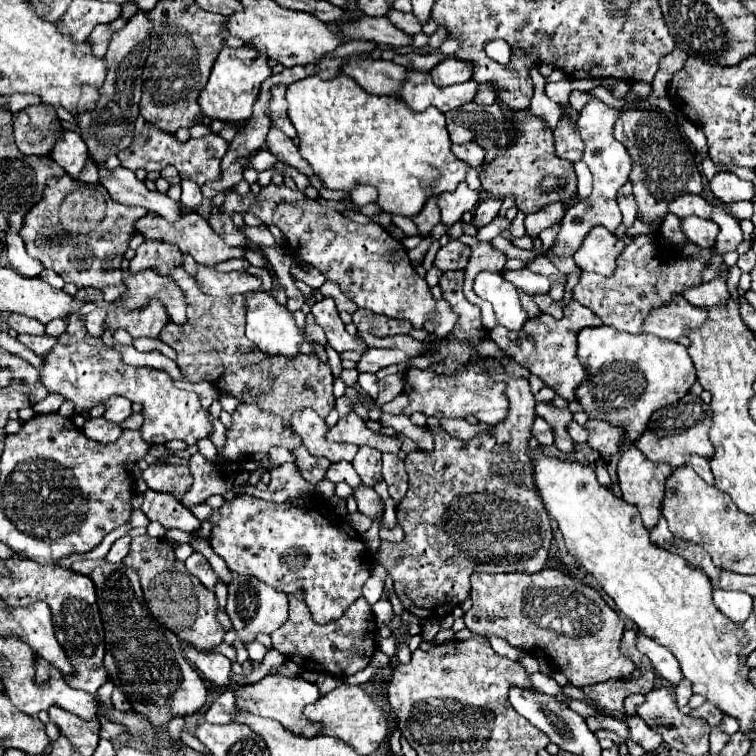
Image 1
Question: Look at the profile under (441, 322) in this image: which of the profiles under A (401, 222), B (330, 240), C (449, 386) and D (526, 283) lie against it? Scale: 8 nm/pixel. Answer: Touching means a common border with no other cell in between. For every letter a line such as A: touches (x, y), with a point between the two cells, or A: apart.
A: apart
B: touches (432, 316)
C: touches (455, 314)
D: apart

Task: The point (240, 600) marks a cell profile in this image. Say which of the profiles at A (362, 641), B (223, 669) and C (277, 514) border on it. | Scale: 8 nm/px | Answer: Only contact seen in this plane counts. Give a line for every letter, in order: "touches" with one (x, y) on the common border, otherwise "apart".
A: touches (287, 615)
B: apart
C: touches (264, 582)

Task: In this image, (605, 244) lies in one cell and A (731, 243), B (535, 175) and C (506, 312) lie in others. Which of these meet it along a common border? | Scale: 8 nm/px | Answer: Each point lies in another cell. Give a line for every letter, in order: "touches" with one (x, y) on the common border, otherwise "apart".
A: apart
B: apart
C: apart

